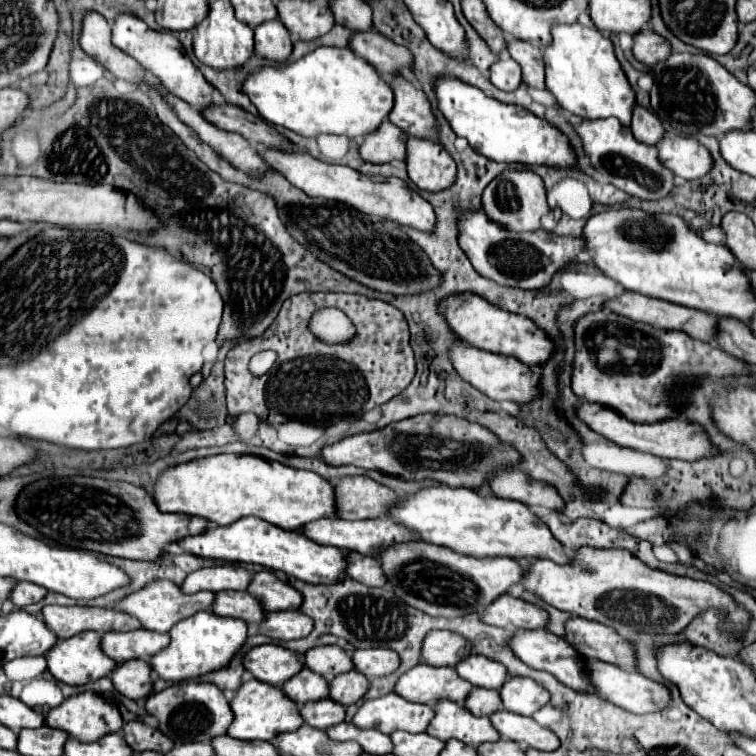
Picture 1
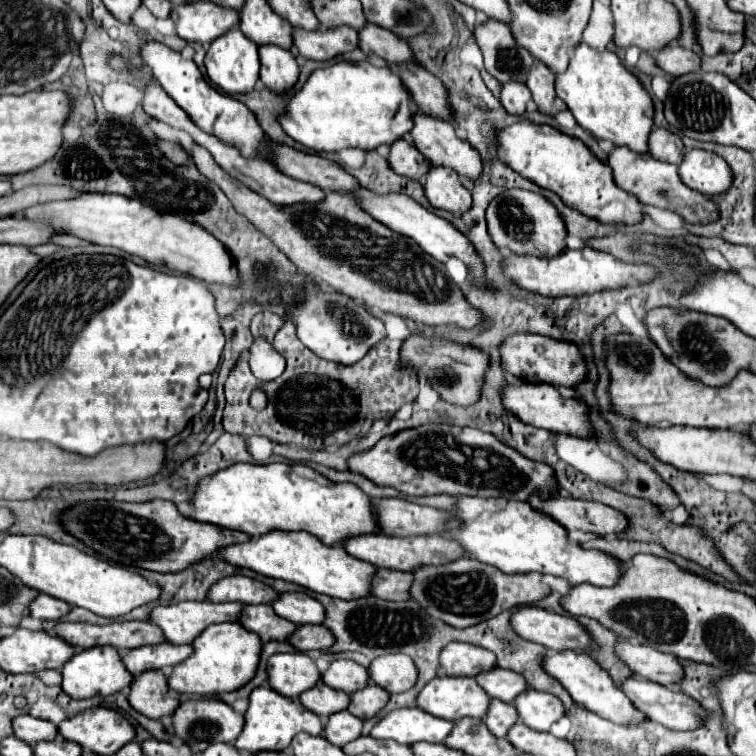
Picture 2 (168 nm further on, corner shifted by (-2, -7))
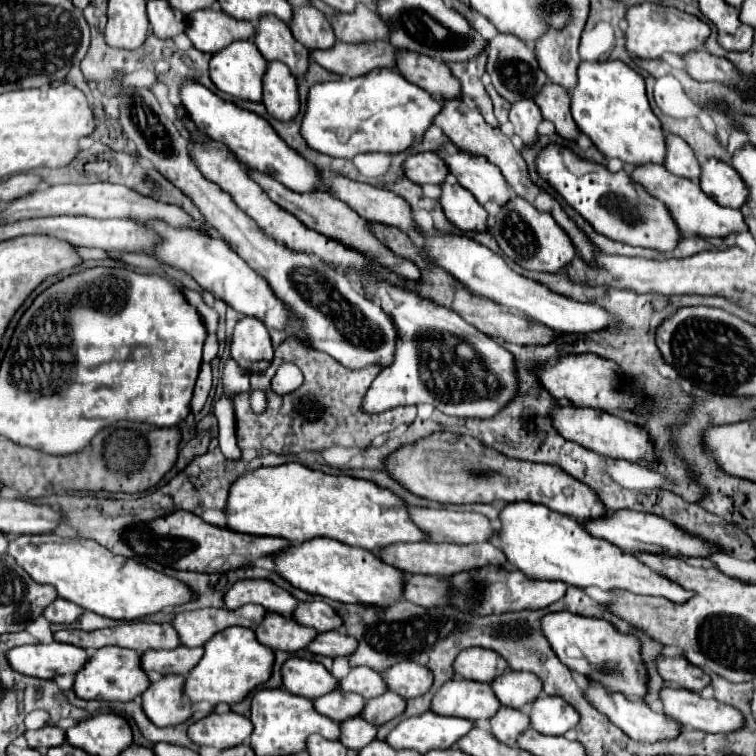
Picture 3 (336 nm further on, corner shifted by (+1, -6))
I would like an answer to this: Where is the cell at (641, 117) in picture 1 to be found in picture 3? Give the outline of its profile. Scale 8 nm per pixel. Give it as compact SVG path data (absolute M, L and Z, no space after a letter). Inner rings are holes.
M666 135L664 167L668 171L674 171L674 175L682 175L684 179L694 179L694 181L700 179L700 163L696 161L690 145L678 135Z

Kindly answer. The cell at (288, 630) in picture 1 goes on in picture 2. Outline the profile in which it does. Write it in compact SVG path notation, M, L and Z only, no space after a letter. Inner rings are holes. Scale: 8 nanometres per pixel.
M305 624L305 626L297 626L295 632L289 636L287 640L291 646L295 646L301 652L307 650L323 650L323 648L331 648L333 646L333 634L325 628L325 626L313 626L313 624Z

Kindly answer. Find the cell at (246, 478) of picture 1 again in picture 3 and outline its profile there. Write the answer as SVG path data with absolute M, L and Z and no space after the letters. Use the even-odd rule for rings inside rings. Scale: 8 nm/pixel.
M302 463L260 467L238 477L228 495L228 527L240 533L282 537L302 545L314 537L330 537L352 547L380 551L394 543L428 541L408 515L408 505L390 489L348 475L328 475Z

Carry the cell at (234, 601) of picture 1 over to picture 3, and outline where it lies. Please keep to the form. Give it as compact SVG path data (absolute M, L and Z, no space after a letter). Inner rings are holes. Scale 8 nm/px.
M266 613L264 621L256 627L256 637L262 645L288 653L306 649L310 641L316 639L316 635L318 631L298 625L294 619L282 617L278 613Z

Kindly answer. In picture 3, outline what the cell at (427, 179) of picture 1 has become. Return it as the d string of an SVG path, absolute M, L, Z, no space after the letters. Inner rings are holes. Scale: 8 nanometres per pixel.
M454 181L442 185L440 197L442 209L446 217L460 229L460 231L486 231L488 229L488 213L486 209Z

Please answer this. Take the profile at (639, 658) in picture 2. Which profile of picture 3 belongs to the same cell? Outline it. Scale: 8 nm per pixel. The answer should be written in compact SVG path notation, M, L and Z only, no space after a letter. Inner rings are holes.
M660 657L658 659L658 673L670 687L690 689L690 691L702 691L710 685L710 675L704 673L700 667L688 663L684 657L670 659Z

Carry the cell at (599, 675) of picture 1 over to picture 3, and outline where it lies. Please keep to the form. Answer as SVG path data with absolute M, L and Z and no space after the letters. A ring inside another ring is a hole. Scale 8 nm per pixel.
M664 687L662 693L664 713L676 719L684 729L700 729L706 733L730 733L744 727L744 715L716 699L704 699L688 689Z

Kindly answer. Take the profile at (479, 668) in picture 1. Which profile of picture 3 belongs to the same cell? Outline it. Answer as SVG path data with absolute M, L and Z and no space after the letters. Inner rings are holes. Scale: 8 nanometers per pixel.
M506 671L498 679L494 679L492 689L502 705L522 709L530 705L532 699L538 699L538 695L542 693L542 681L534 673Z

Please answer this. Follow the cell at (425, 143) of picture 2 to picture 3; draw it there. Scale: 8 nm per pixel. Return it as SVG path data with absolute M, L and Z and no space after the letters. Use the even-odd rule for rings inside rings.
M444 147L438 151L438 155L448 163L450 173L456 177L456 181L462 187L466 187L480 205L494 201L500 207L504 207L504 203L510 201L506 179L502 179L498 167L494 167L486 159L470 157L468 153L462 151L458 151L458 155L454 157L448 157Z

